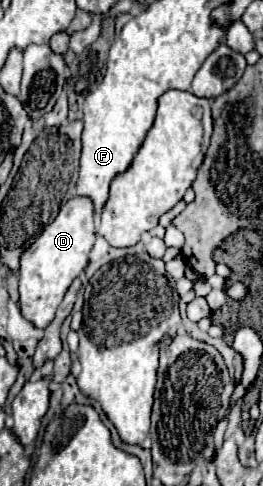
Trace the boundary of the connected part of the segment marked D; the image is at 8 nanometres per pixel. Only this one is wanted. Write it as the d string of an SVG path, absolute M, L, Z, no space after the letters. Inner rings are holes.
M75 196L67 200L57 218L39 234L39 238L21 254L19 266L19 308L25 320L35 328L47 328L55 318L55 310L61 304L73 278L81 274L87 264L87 254L95 242L93 234L93 204L89 198Z

